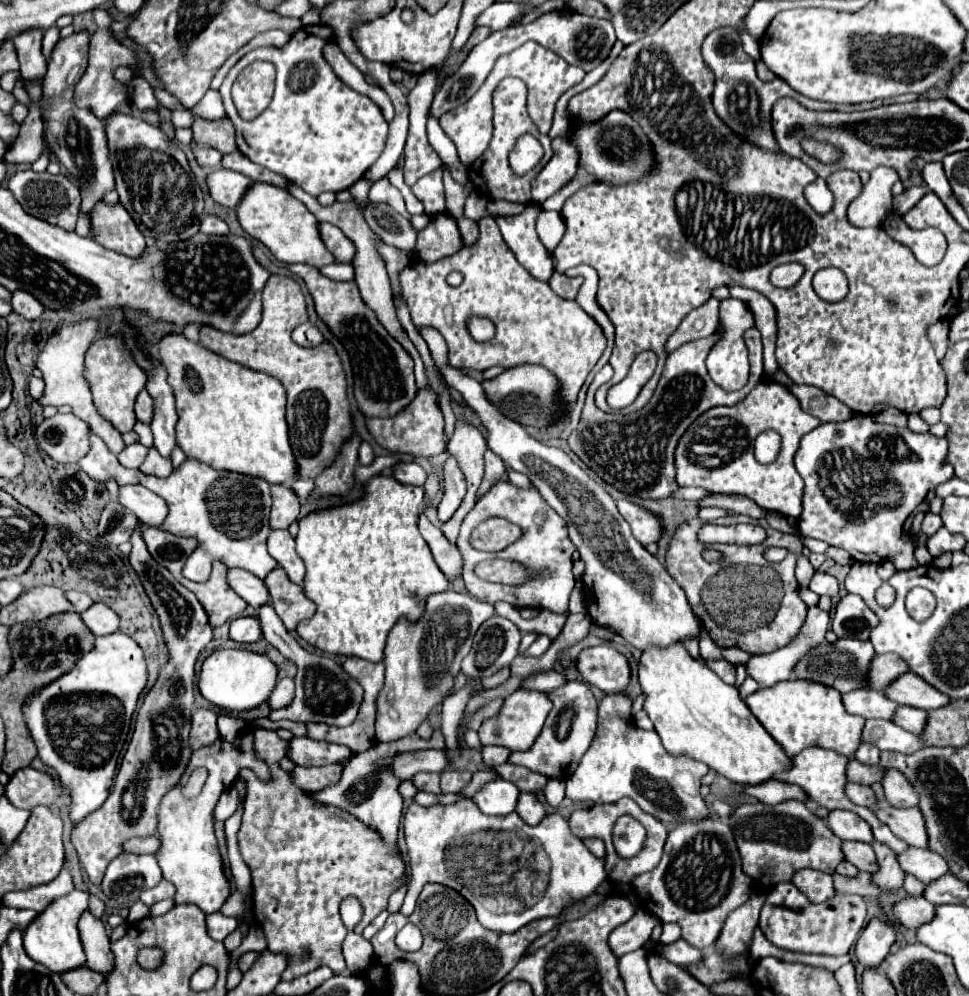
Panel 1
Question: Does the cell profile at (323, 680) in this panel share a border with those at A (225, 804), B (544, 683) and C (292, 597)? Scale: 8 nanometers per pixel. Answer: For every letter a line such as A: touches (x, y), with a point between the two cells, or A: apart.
A: apart
B: apart
C: touches (280, 619)

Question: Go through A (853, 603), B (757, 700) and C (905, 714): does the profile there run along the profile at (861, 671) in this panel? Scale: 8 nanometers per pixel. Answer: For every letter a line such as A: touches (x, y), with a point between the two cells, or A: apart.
A: touches (853, 638)
B: touches (818, 682)
C: apart

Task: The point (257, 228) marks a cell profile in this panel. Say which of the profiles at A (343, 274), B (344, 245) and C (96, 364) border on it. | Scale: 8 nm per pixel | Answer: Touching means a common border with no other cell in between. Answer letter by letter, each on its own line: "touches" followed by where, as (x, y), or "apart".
A: touches (327, 264)
B: touches (325, 244)
C: apart

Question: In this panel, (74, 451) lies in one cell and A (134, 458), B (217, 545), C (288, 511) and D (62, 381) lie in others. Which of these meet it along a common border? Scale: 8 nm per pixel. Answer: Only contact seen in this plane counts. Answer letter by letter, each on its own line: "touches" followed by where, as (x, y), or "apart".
A: apart
B: touches (88, 449)
C: apart
D: touches (83, 420)

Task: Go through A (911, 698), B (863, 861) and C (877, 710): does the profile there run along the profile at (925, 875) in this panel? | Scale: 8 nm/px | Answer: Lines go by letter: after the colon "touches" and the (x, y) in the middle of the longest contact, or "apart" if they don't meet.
A: apart
B: apart
C: apart

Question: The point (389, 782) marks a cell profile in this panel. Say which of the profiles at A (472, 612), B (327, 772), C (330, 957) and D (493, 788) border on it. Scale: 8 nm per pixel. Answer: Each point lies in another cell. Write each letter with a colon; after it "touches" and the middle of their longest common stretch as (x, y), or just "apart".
A: touches (396, 740)
B: touches (332, 783)
C: touches (356, 818)
D: apart

